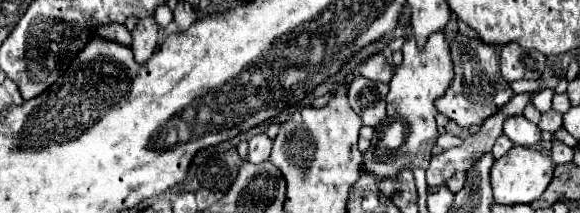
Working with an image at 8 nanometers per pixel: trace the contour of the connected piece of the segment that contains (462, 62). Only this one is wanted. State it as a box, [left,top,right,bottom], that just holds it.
[435,34,513,128]

